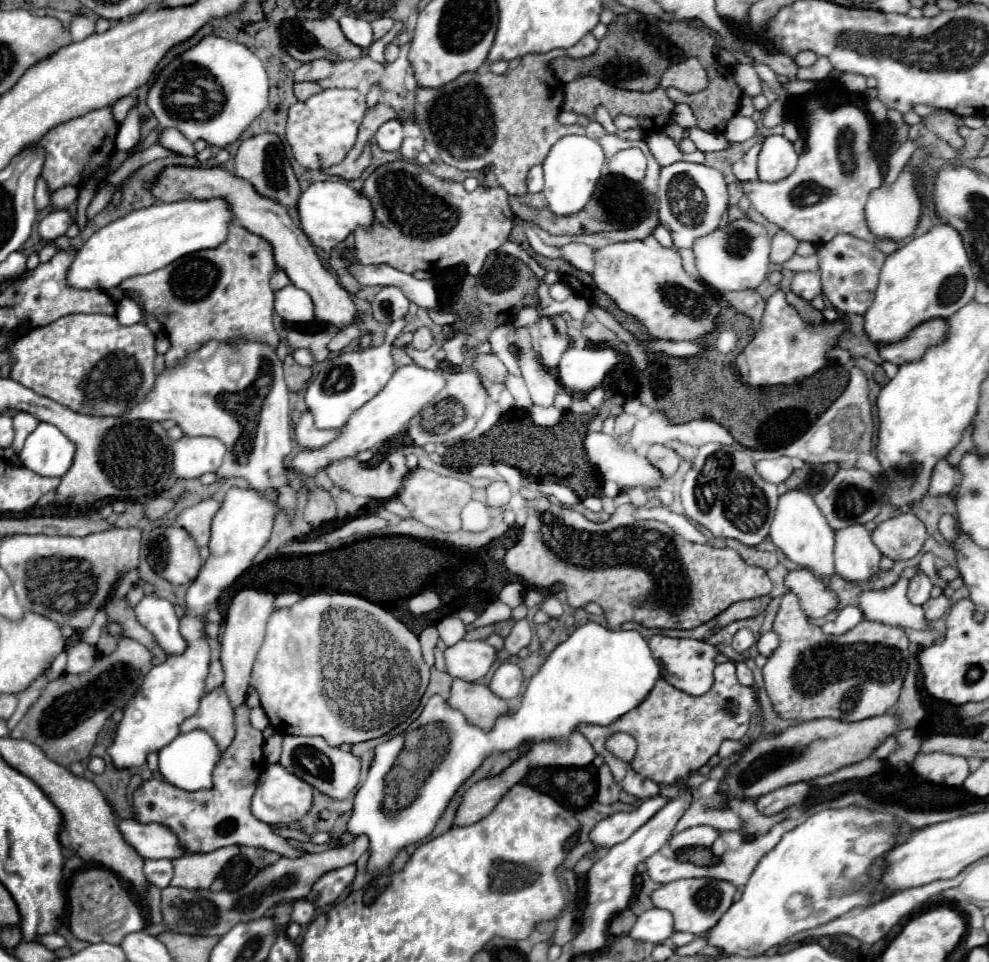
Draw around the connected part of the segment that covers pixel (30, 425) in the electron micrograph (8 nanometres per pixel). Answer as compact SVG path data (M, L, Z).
M17 412L13 416L13 428L15 428L15 440L13 440L13 450L15 454L21 452L23 448L23 442L27 440L27 436L37 428L39 420L27 412Z

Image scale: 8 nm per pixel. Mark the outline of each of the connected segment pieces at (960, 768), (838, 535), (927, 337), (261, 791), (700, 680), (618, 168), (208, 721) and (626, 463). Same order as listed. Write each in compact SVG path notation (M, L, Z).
M941 752L917 754L913 770L933 784L947 784L947 786L963 786L965 778L969 776L969 766L965 758Z
M865 526L835 532L835 570L851 584L863 584L877 578L881 570L881 552L877 552L869 536L871 532L867 532Z
M935 318L935 320L921 324L921 328L915 328L909 338L905 338L897 344L879 346L879 354L883 360L893 362L897 366L903 366L909 362L919 362L923 358L925 350L945 342L947 334L949 334L949 324L945 320Z
M271 764L263 770L263 774L259 776L257 782L257 790L253 796L253 806L251 812L257 820L265 822L265 824L289 824L289 822L297 822L303 816L309 814L311 806L313 806L313 786L307 784L305 780L297 778L295 774L291 774L289 770L285 770L281 764Z
M657 634L657 636L649 638L649 648L651 648L653 658L663 668L663 678L679 676L679 681L675 684L679 690L693 694L693 696L701 696L713 686L713 668L715 668L713 658L717 654L717 648L711 646L709 642L687 640L687 638L669 638L669 636Z
M627 148L617 152L609 160L609 174L623 176L633 182L641 182L645 176L645 166L647 166L647 160L643 152L639 148Z
M215 688L213 692L205 694L201 698L201 706L197 714L187 718L179 728L181 728L181 734L191 730L207 732L215 740L219 752L223 754L235 736L233 710L229 708L229 700L225 692L221 692L221 688Z
M589 432L585 436L585 450L589 462L607 478L619 484L621 490L633 486L663 484L661 474L635 452L627 452L617 438L603 432Z

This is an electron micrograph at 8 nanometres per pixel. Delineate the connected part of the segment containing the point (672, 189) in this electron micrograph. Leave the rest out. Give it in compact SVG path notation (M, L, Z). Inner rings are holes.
M675 162L661 168L659 174L659 222L671 232L677 248L691 248L701 236L711 234L719 226L721 214L727 210L727 184L721 172L695 162Z

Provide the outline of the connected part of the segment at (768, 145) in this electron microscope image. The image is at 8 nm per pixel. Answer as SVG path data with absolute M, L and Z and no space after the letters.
M785 136L763 138L759 152L759 180L779 182L793 174L797 166L797 152Z

